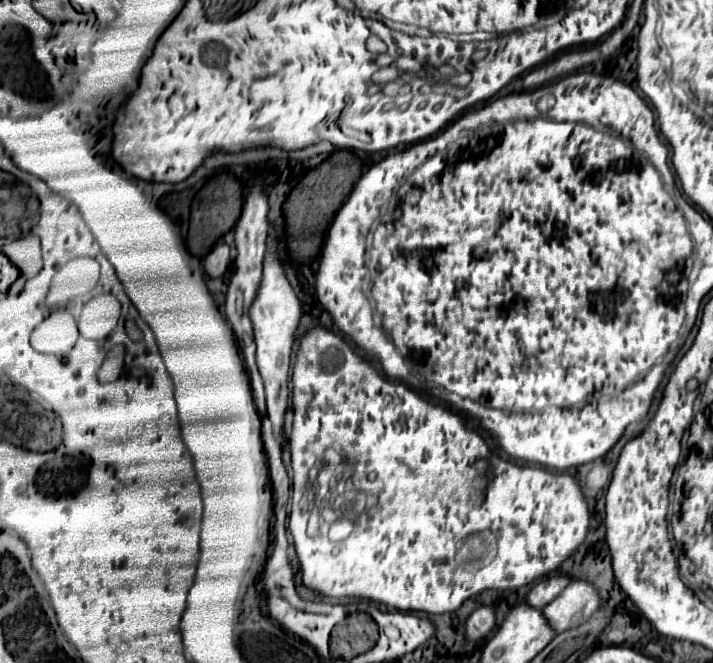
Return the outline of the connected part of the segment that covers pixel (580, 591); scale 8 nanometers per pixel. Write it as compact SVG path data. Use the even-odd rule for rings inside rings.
M571 581L567 589L551 601L543 615L549 621L555 633L573 629L591 619L591 615L599 609L597 589L587 581Z

